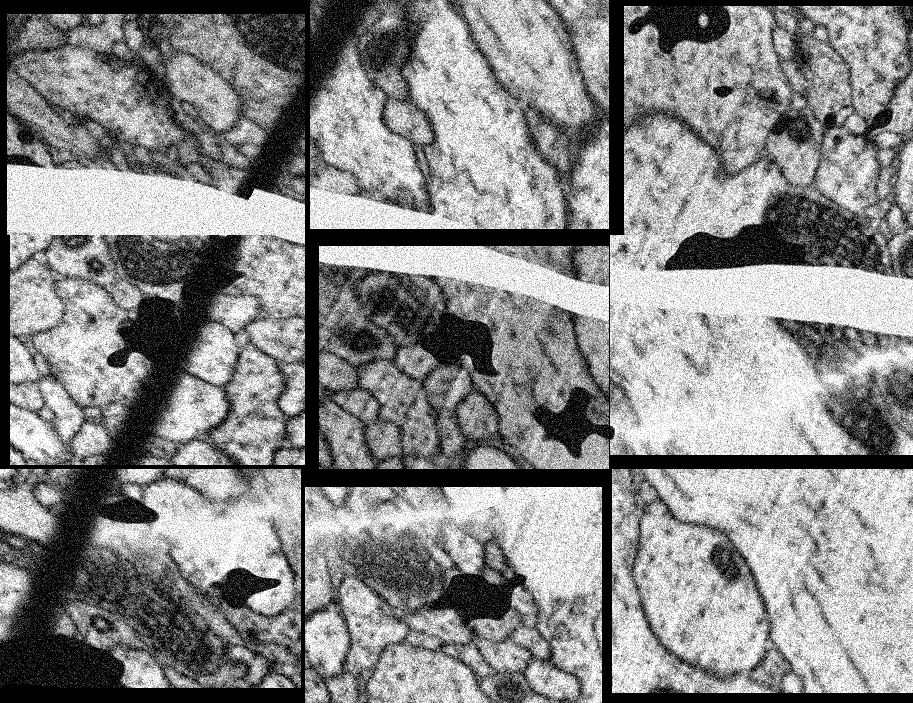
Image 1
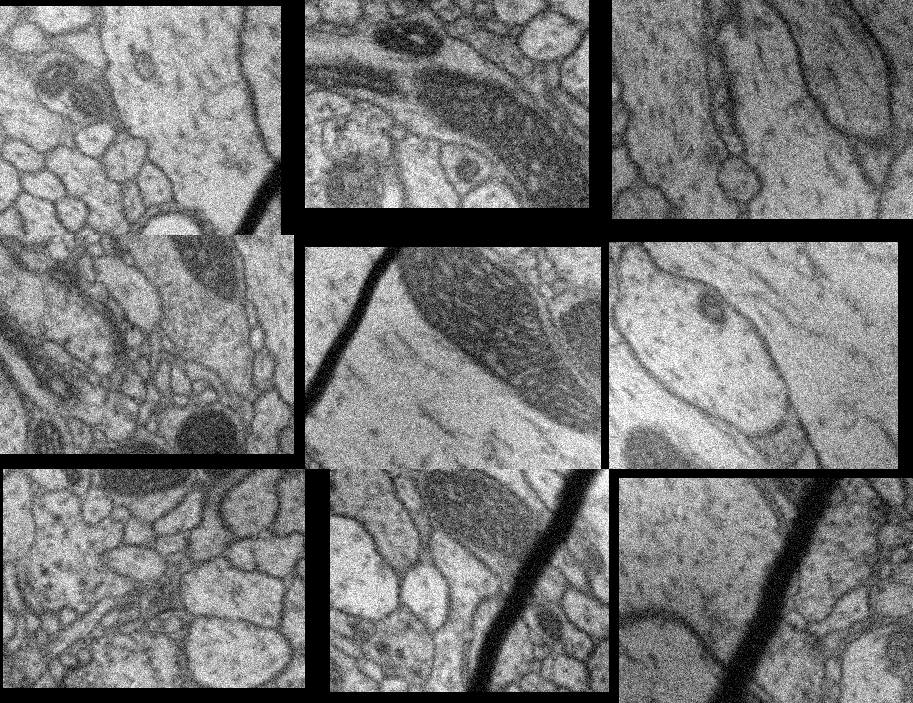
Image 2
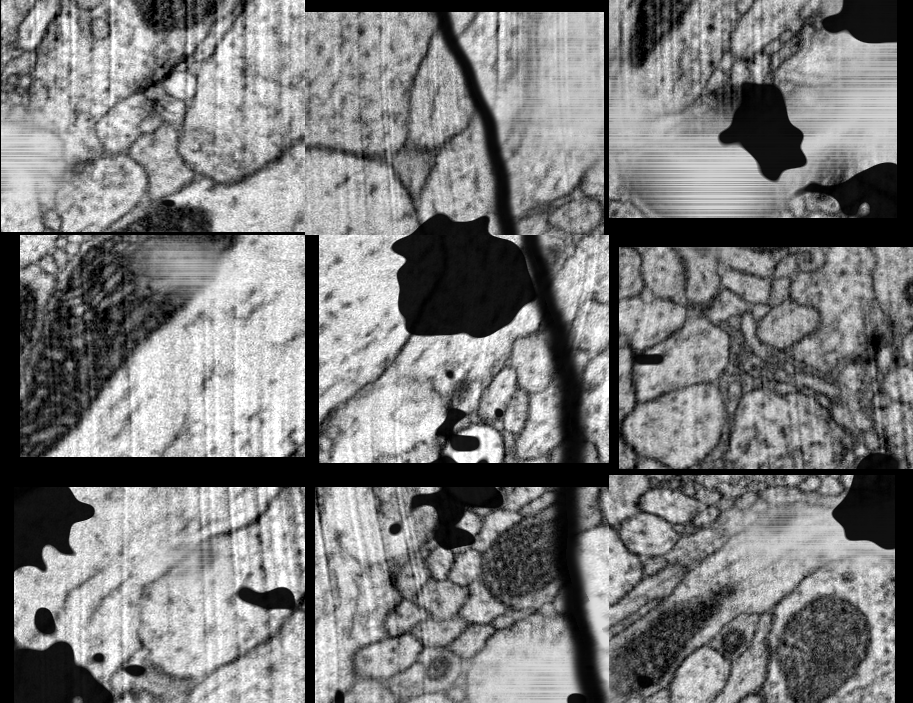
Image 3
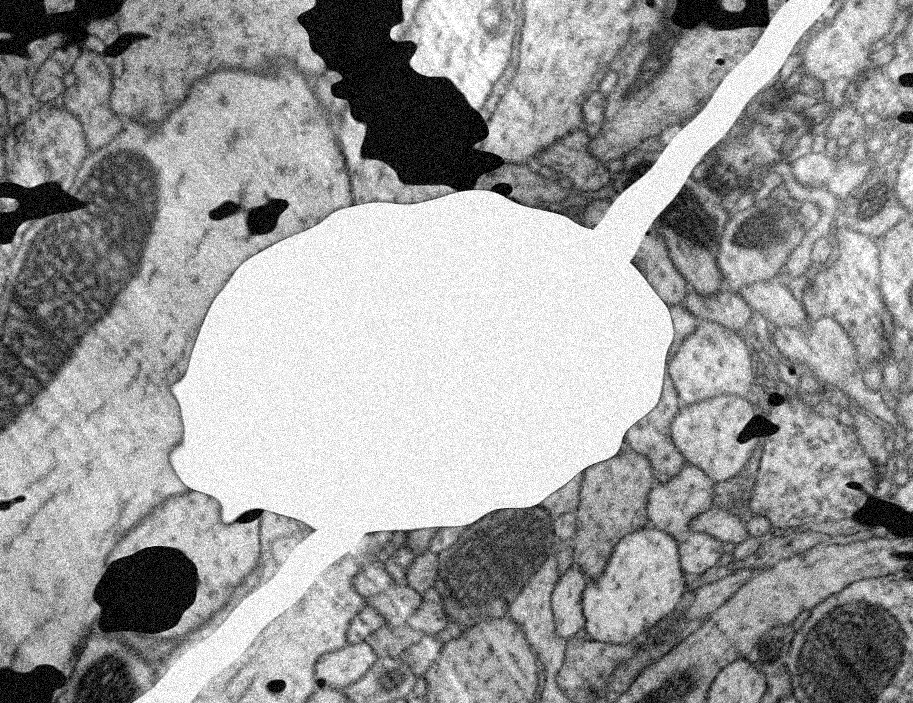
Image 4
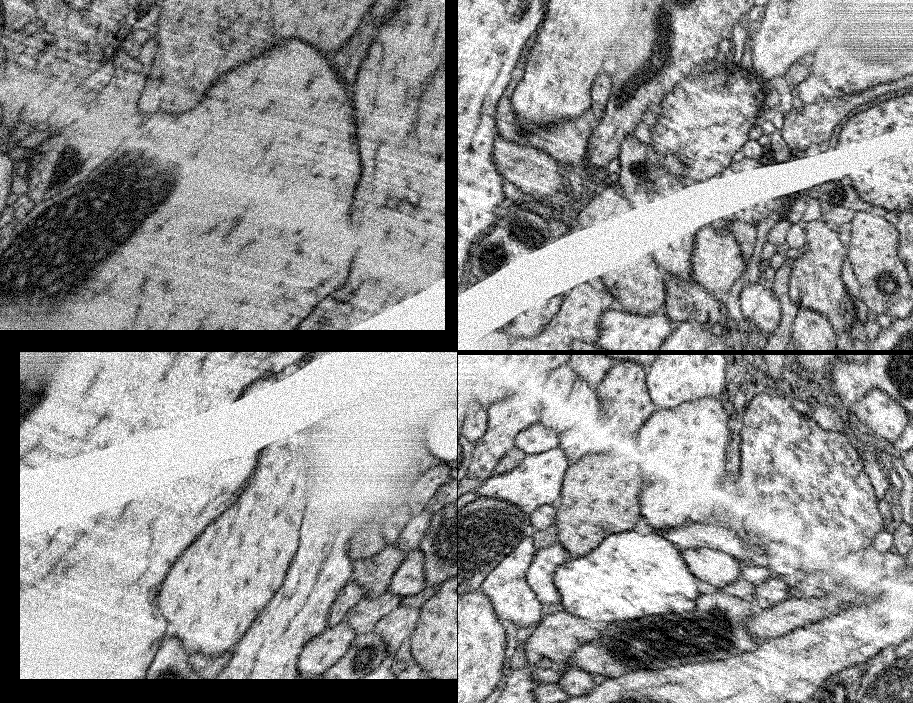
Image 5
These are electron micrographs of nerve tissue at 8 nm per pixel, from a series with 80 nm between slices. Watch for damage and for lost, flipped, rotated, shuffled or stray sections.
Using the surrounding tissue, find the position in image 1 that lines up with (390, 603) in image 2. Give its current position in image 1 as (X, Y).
(287, 599)

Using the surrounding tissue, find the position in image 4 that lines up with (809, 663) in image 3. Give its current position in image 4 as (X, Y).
(836, 677)

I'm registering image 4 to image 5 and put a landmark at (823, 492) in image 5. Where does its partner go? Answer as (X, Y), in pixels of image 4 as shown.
(827, 477)

